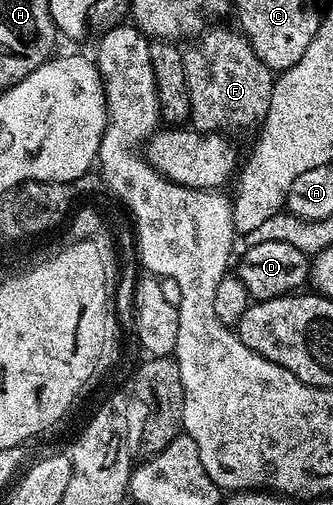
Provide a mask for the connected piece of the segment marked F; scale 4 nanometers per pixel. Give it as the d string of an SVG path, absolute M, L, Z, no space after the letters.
M205 27L183 49L186 86L192 96L193 113L205 120L212 130L248 128L259 125L270 110L274 73L258 58L243 32L228 28Z

